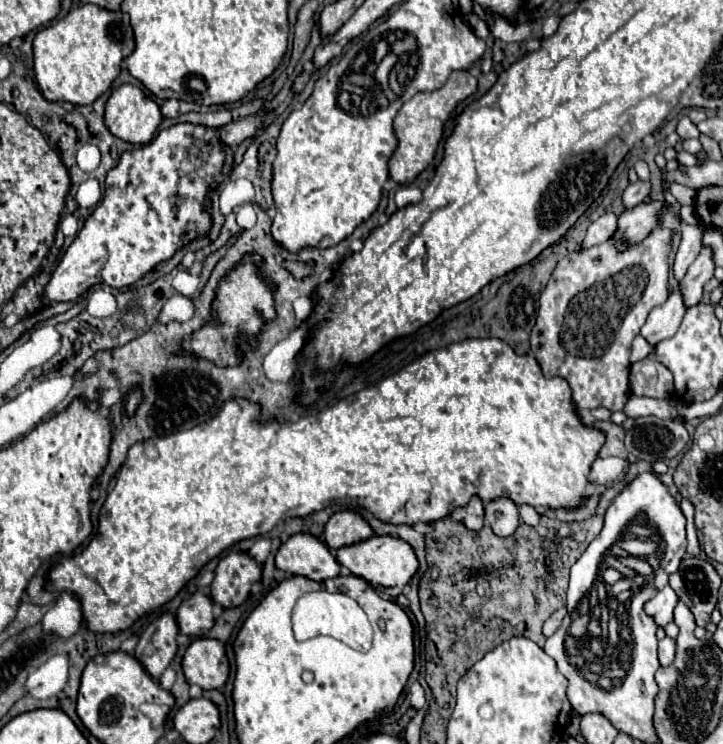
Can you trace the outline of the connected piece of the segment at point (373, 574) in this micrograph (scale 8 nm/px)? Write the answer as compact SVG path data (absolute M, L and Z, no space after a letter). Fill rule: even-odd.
M374 535L366 541L360 541L356 545L348 545L348 547L340 547L336 551L336 561L342 567L348 567L352 575L362 577L364 581L368 581L376 591L388 595L388 597L398 597L404 589L404 585L412 579L412 575L418 569L418 559L412 551L412 547L402 541L402 539L392 539L388 535Z

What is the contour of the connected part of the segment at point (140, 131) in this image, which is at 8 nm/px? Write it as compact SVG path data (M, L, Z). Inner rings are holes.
M122 85L108 99L104 121L110 133L118 139L134 145L146 145L162 123L162 113L160 105L140 87Z

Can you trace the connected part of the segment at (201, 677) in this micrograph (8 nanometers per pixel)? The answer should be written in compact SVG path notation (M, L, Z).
M196 639L184 653L182 671L190 685L198 685L204 691L224 687L228 679L228 659L224 643L218 639Z

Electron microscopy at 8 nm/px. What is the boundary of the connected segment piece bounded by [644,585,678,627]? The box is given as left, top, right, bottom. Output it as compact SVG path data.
M666 585L664 589L660 589L658 593L656 593L656 597L652 597L648 603L646 603L646 613L650 615L650 617L654 617L654 621L660 625L660 627L664 627L664 625L668 625L670 621L672 621L672 611L674 611L674 607L676 607L676 603L678 603L678 595L674 593L674 589L670 587L670 585Z

